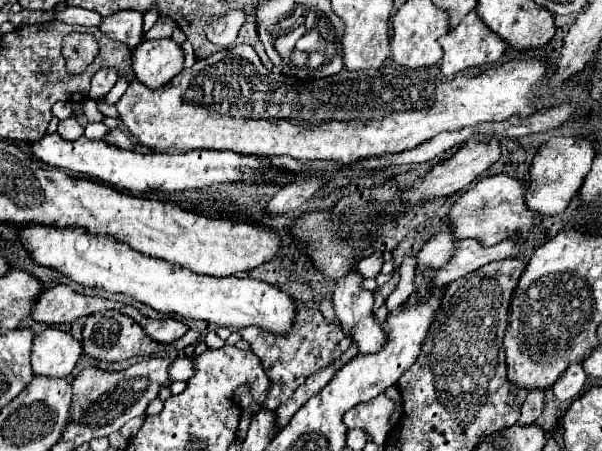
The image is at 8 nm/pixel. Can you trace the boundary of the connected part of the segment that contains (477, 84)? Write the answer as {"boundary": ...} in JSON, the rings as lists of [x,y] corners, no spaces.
{"boundary":[[[236,45],[230,51],[222,49],[208,59],[196,61],[190,69],[184,69],[156,91],[132,81],[116,103],[116,109],[130,135],[134,135],[140,145],[158,153],[230,149],[246,155],[288,155],[298,161],[334,161],[340,165],[350,165],[360,159],[402,153],[444,131],[474,127],[484,121],[504,121],[512,115],[532,115],[540,109],[540,99],[532,95],[532,89],[544,83],[550,73],[552,69],[546,65],[546,61],[526,55],[522,59],[512,59],[506,65],[488,67],[478,77],[456,75],[452,83],[432,83],[432,73],[426,69],[406,69],[396,63],[370,71],[342,71],[326,79],[304,83],[282,73],[268,71],[250,45]]]}

